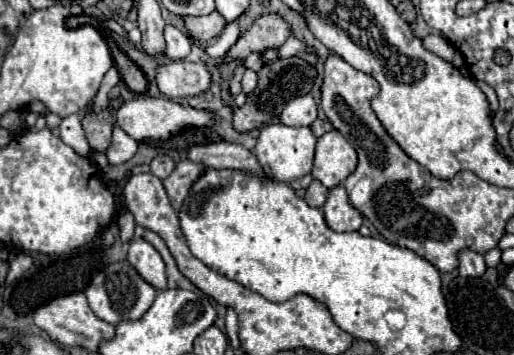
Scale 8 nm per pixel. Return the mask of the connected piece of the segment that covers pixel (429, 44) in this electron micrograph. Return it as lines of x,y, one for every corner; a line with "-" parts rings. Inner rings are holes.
428,35
422,40
424,48
436,56
440,56
446,62
452,62
454,57
454,48
452,44
448,44
448,40
444,40
441,35

